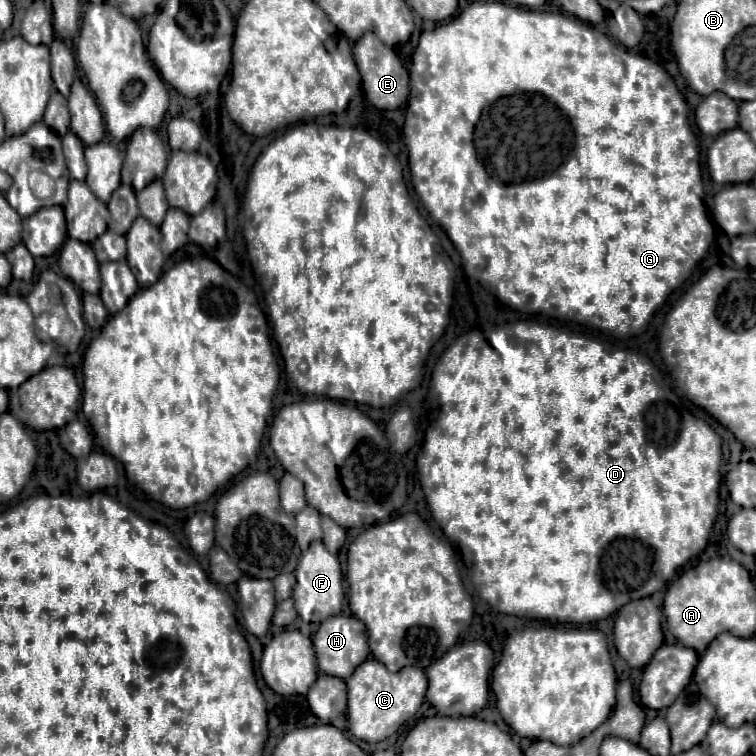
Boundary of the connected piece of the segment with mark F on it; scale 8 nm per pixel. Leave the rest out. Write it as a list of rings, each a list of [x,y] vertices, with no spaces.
[[[314,540],[310,548],[300,556],[298,568],[296,568],[296,586],[294,586],[294,604],[304,622],[320,624],[326,620],[326,616],[340,614],[342,600],[344,600],[344,588],[342,588],[342,570],[340,562],[334,554],[330,554],[320,540]]]

